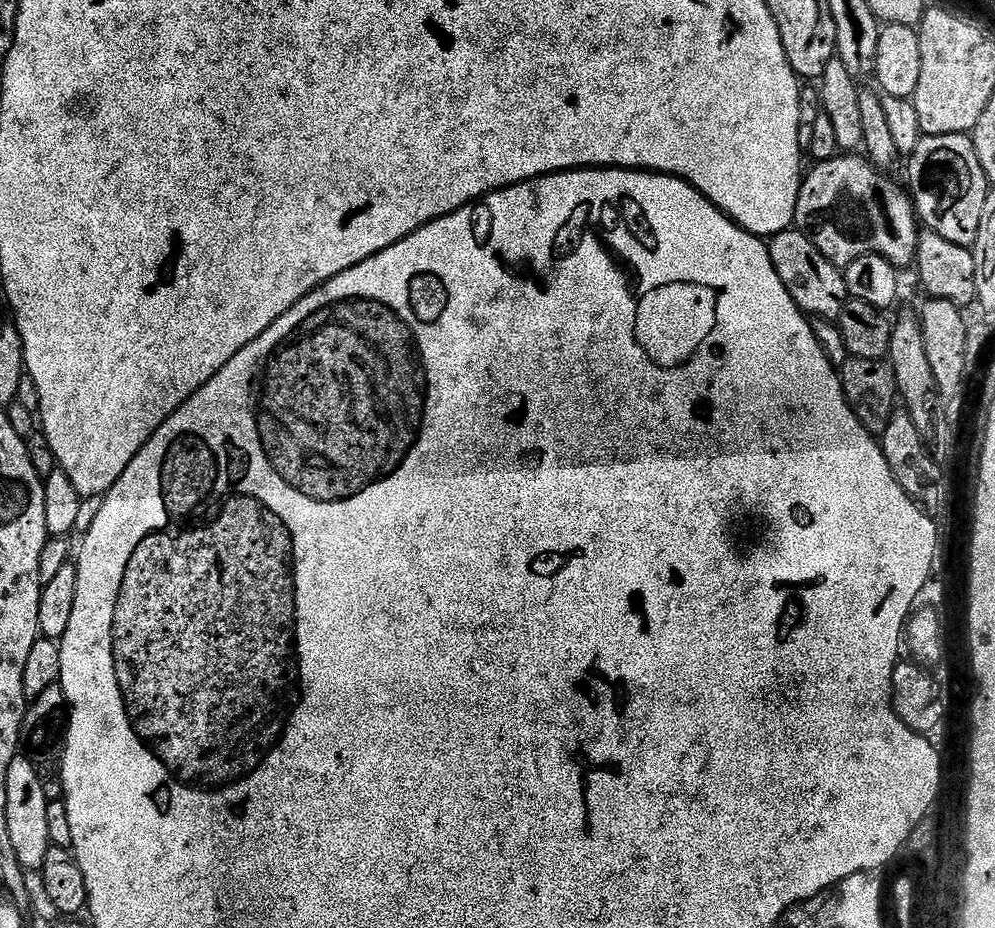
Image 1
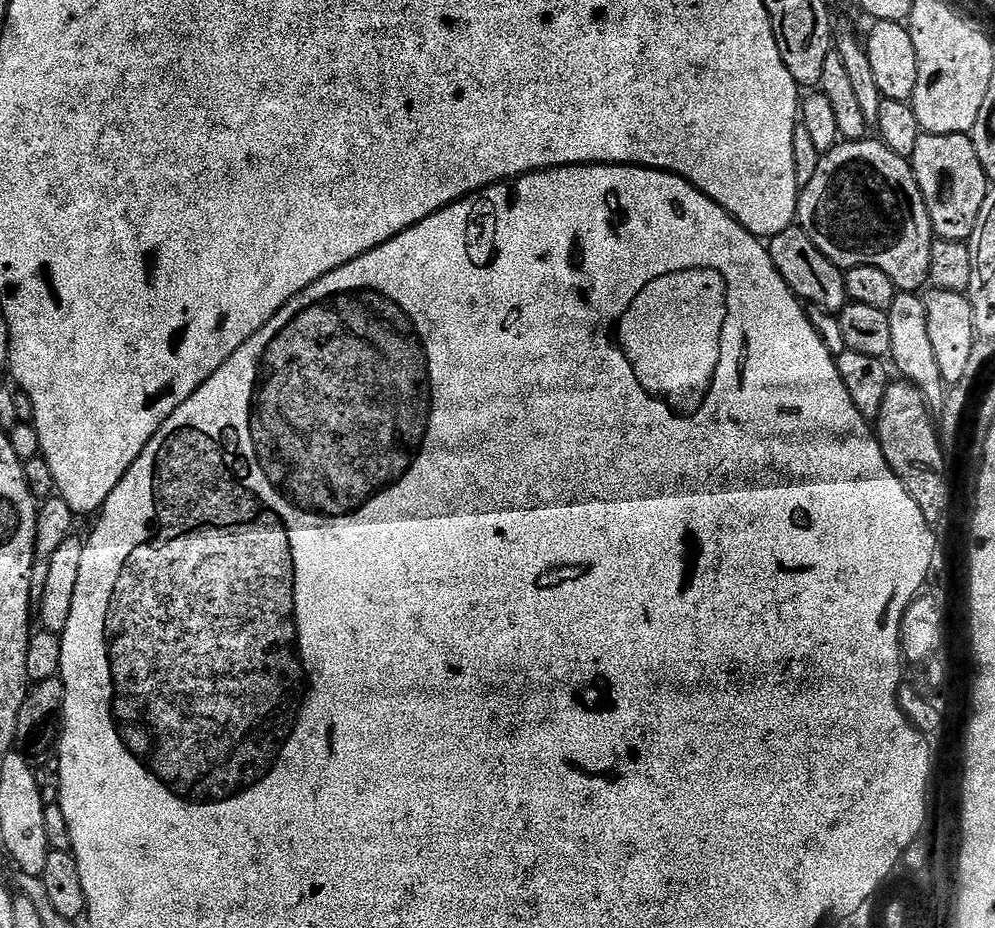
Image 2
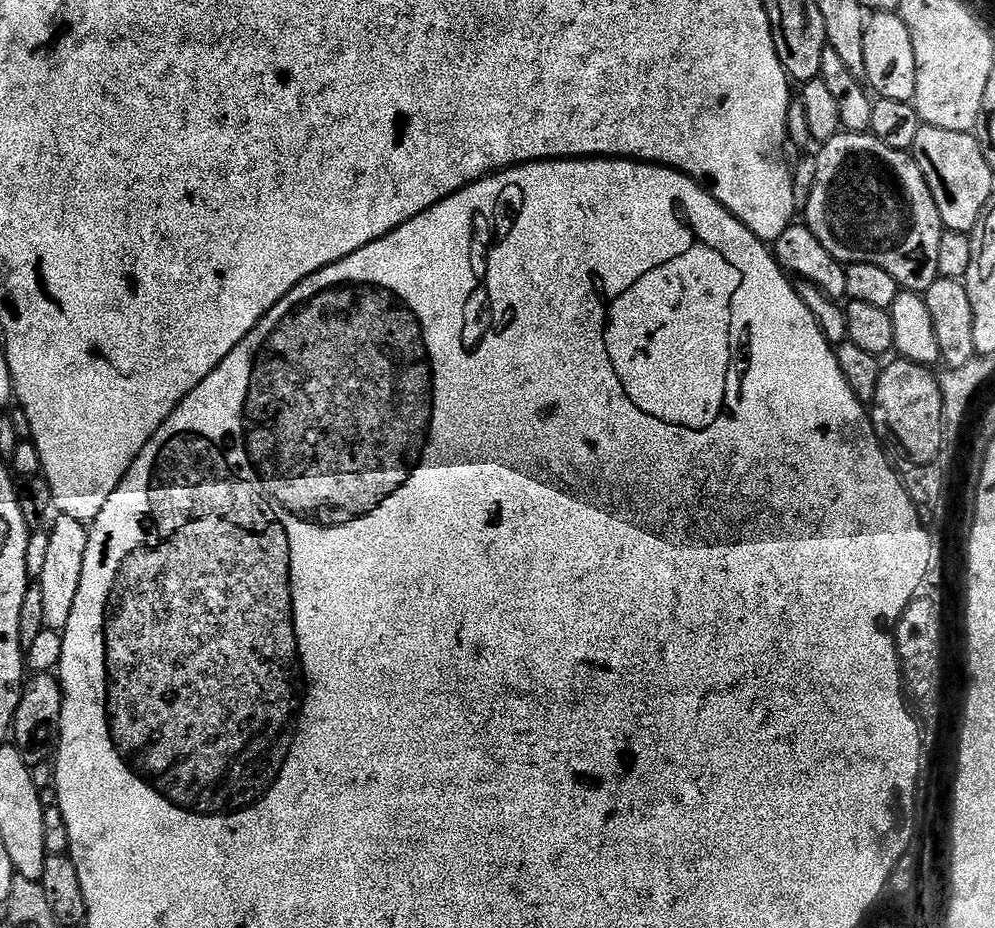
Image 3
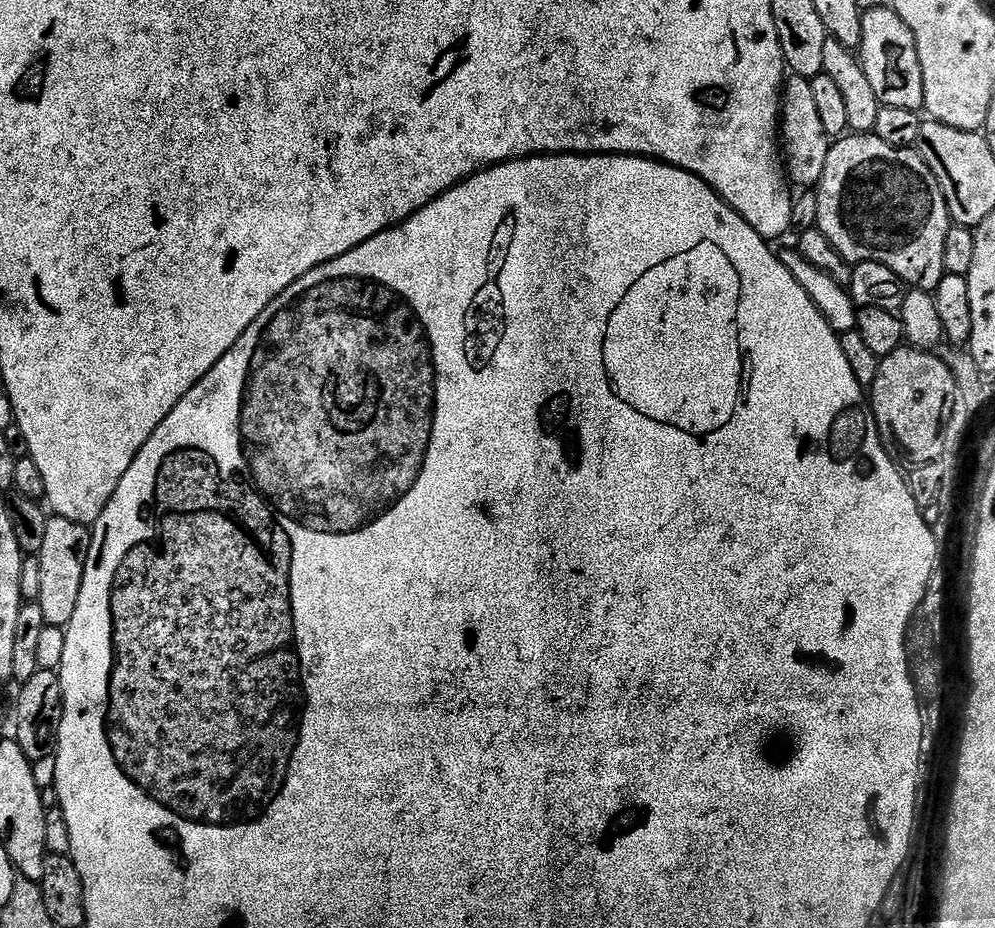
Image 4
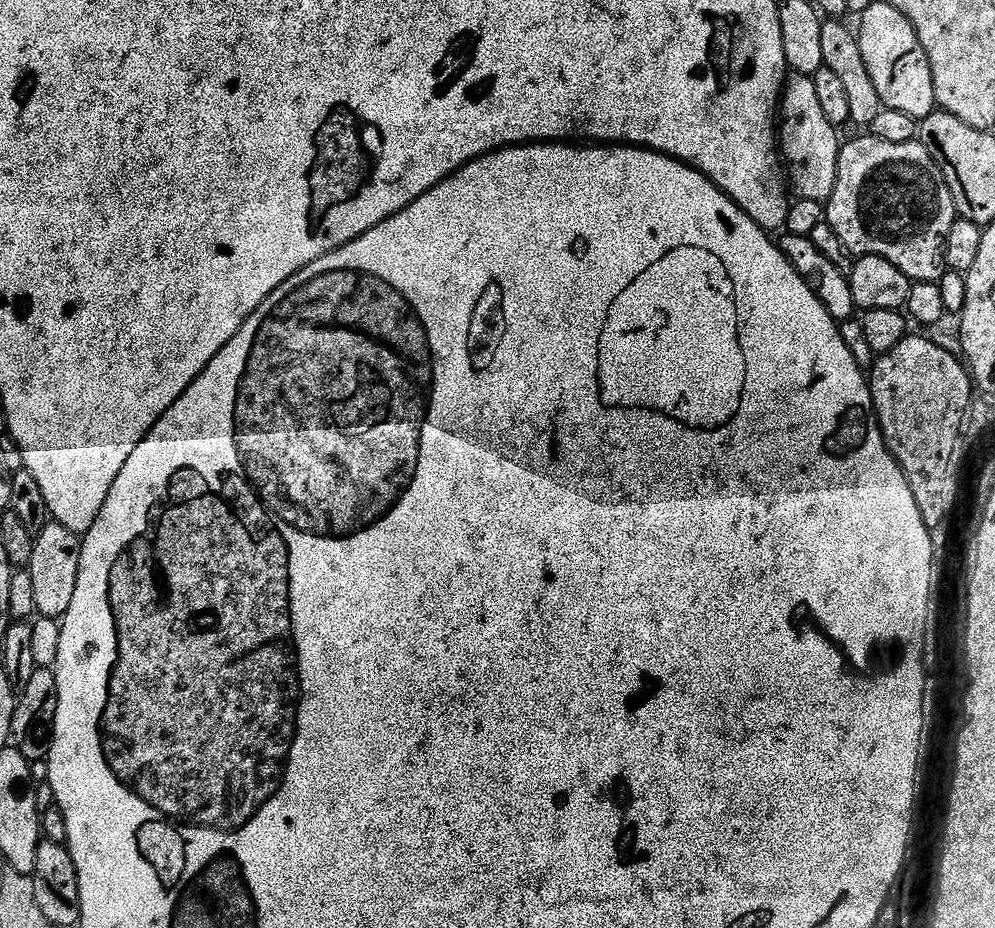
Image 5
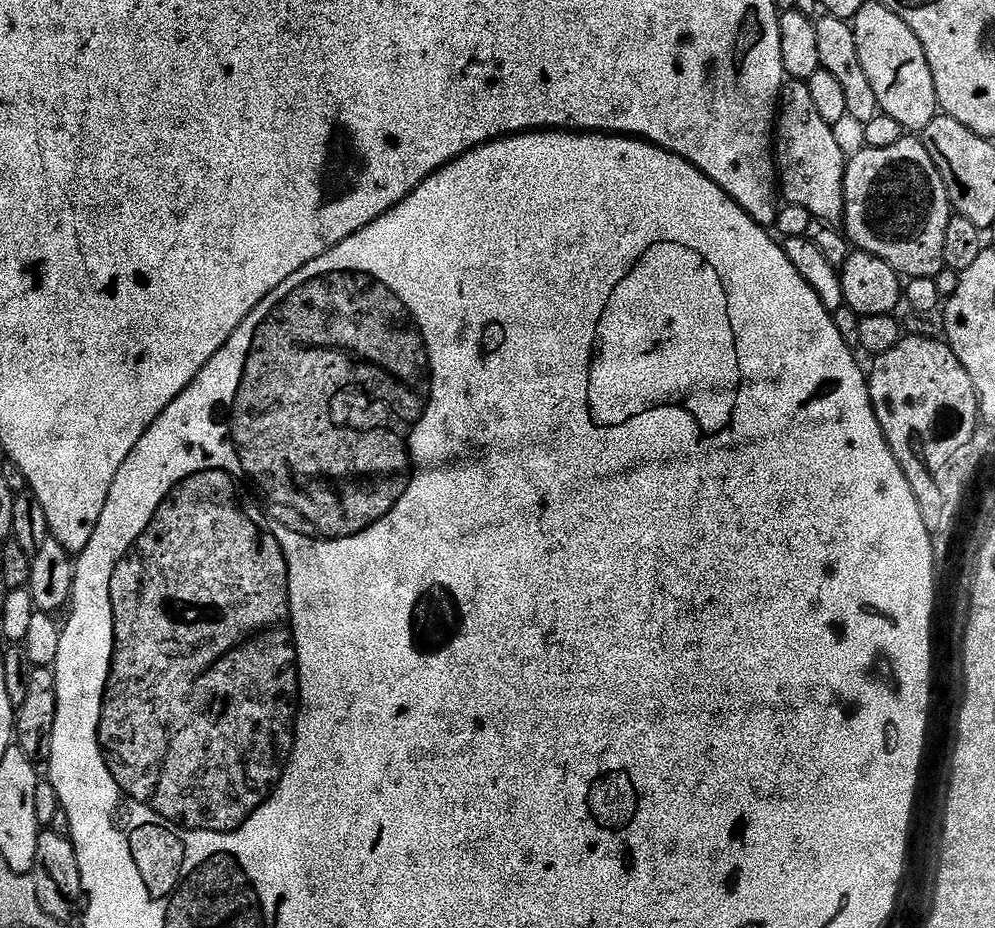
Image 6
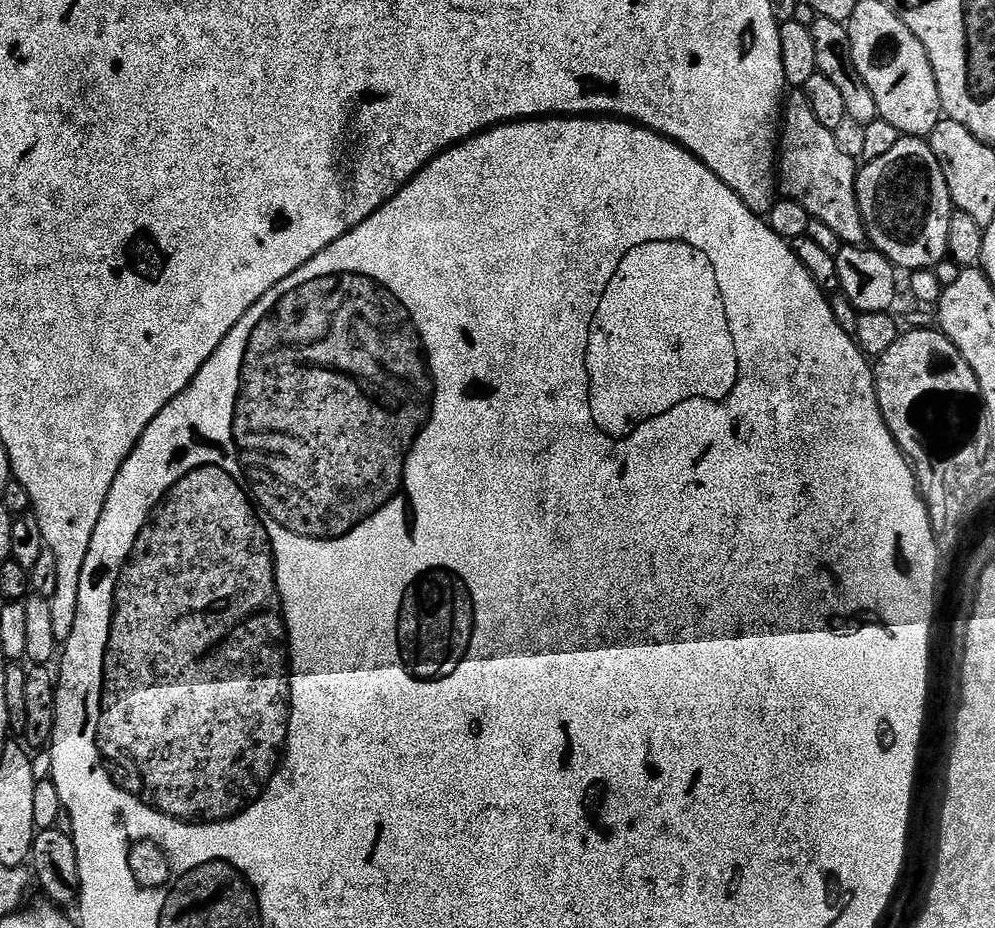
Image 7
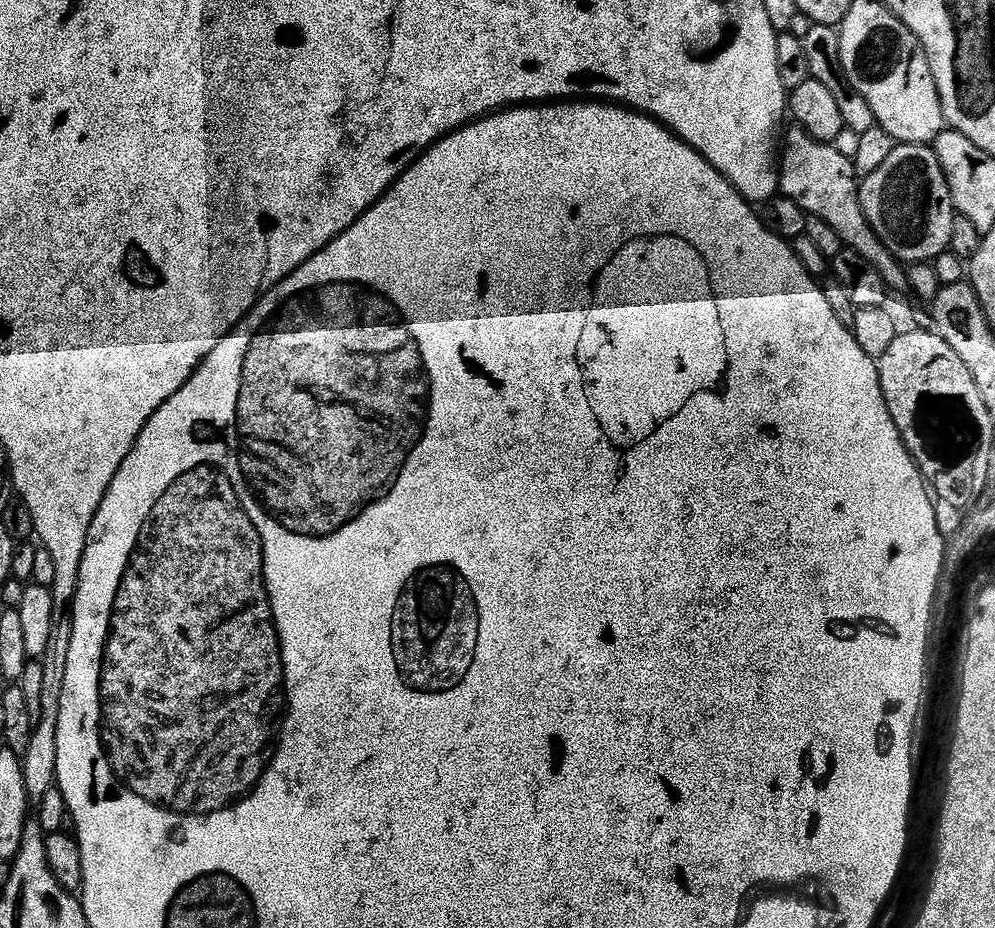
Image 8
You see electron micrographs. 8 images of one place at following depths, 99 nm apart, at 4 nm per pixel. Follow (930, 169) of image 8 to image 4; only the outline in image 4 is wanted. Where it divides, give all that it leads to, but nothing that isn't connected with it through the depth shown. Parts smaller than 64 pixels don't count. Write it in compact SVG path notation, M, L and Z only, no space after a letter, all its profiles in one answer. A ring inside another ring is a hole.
M845 134L829 147L822 178L814 191L818 202L816 227L826 234L830 246L838 250L843 260L853 266L862 262L890 266L890 270L894 270L894 274L898 274L905 285L935 293L938 282L942 282L946 275L946 234L954 227L954 221L948 213L938 178L934 178L919 151L895 148L874 134Z

